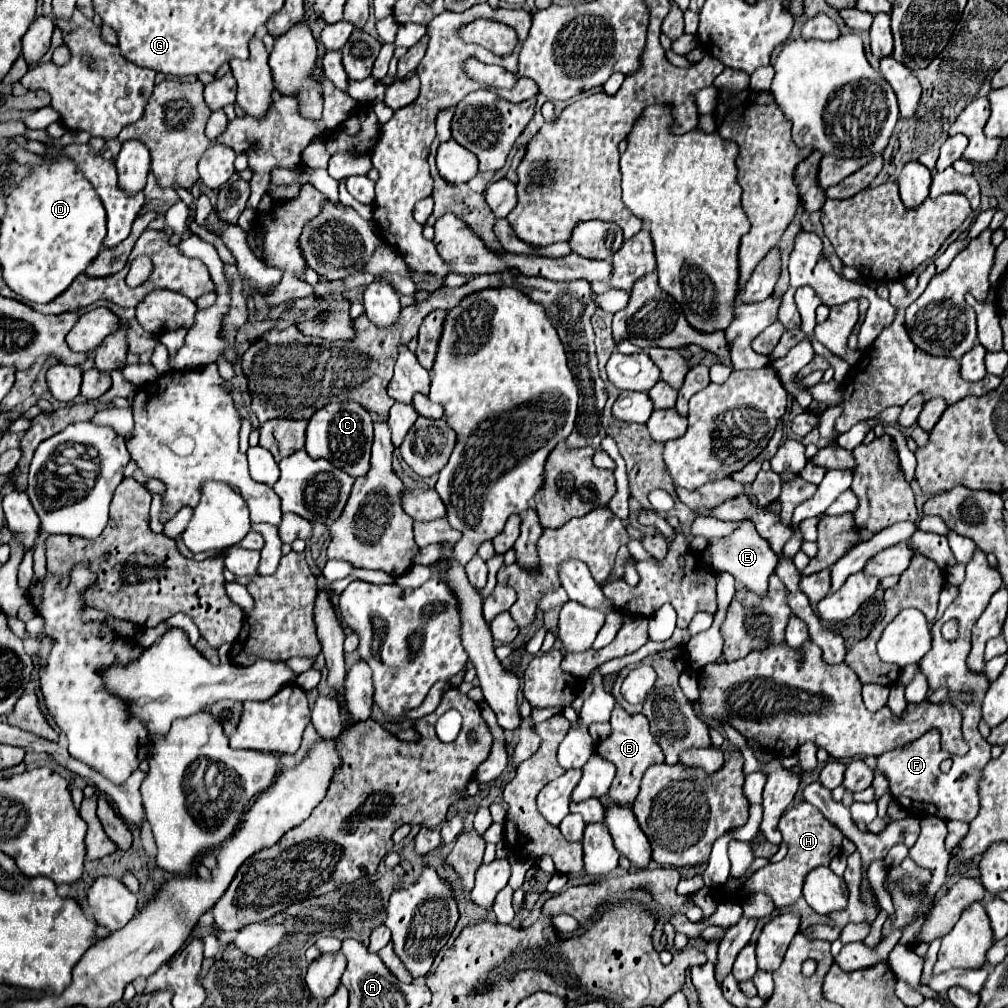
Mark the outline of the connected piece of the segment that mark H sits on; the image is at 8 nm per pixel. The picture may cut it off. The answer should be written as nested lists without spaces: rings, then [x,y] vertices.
[[[802,801],[796,807],[792,807],[790,811],[786,811],[778,823],[778,829],[780,829],[784,841],[788,843],[786,859],[758,869],[746,881],[746,887],[752,893],[762,891],[762,893],[770,895],[774,899],[776,907],[788,907],[796,899],[802,897],[802,883],[804,883],[804,877],[808,875],[808,871],[814,867],[820,867],[820,865],[830,865],[832,857],[836,857],[840,853],[844,835],[836,827],[832,827],[814,805],[810,805],[806,801]]]

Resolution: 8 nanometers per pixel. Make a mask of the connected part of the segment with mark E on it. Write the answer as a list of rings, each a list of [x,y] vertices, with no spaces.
[[[742,523],[734,533],[716,539],[710,545],[710,555],[712,555],[712,567],[720,573],[726,571],[730,575],[734,575],[736,583],[744,585],[746,589],[758,593],[758,595],[766,595],[766,585],[770,579],[770,573],[774,573],[778,557],[774,557],[774,551],[770,549],[770,545],[758,535],[758,531],[754,529],[754,523]]]

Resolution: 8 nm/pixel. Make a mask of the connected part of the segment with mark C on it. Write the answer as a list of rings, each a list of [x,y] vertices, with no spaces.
[[[328,403],[314,417],[310,417],[306,427],[306,451],[310,457],[328,459],[338,469],[350,473],[350,477],[362,477],[370,469],[370,447],[372,447],[372,419],[362,405],[346,403]]]

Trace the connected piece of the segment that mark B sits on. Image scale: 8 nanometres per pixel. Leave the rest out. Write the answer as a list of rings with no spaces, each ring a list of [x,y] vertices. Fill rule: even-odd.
[[[616,703],[616,707],[612,709],[612,717],[610,717],[610,725],[612,725],[612,735],[602,741],[598,745],[598,753],[612,761],[616,765],[616,777],[610,785],[610,793],[608,797],[618,803],[618,805],[632,805],[636,795],[638,795],[638,789],[640,789],[640,779],[644,775],[644,771],[650,767],[650,765],[656,765],[656,763],[664,763],[664,755],[662,755],[662,749],[660,745],[654,741],[654,737],[650,735],[650,729],[648,729],[648,719],[642,715],[642,713],[636,713],[636,715],[628,715],[622,705]]]

